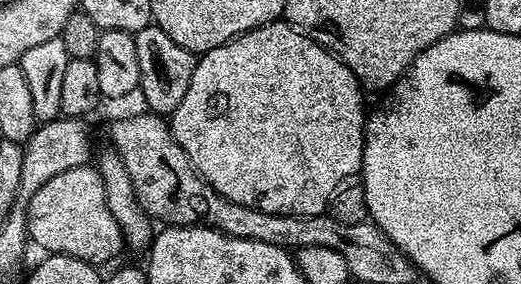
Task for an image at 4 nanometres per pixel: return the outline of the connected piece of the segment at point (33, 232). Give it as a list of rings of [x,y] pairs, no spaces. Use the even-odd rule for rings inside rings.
[[[85,166],[66,170],[38,190],[26,206],[28,210],[28,234],[33,245],[37,244],[48,254],[73,256],[87,264],[103,266],[112,260],[126,245],[122,230],[106,206],[104,180],[95,167]]]

